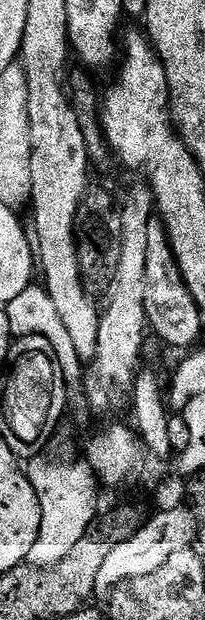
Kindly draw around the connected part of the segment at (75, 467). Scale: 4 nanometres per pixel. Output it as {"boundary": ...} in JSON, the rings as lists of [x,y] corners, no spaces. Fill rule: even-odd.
{"boundary":[[[37,458],[27,468],[29,481],[41,503],[39,538],[35,538],[35,546],[31,546],[31,554],[27,558],[34,568],[46,568],[55,562],[63,562],[63,558],[67,558],[67,554],[71,552],[71,546],[75,546],[75,542],[83,538],[83,534],[99,515],[99,481],[92,467],[85,458],[61,459]]]}

